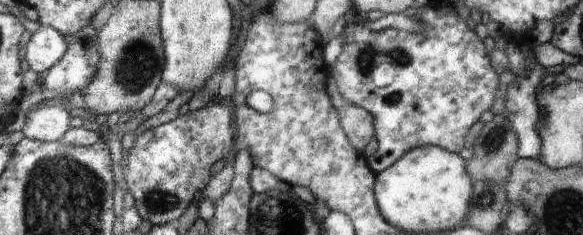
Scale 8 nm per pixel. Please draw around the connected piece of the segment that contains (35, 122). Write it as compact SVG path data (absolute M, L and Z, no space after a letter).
M39 104L28 111L21 131L28 139L57 142L69 130L70 119L70 112L61 105Z

